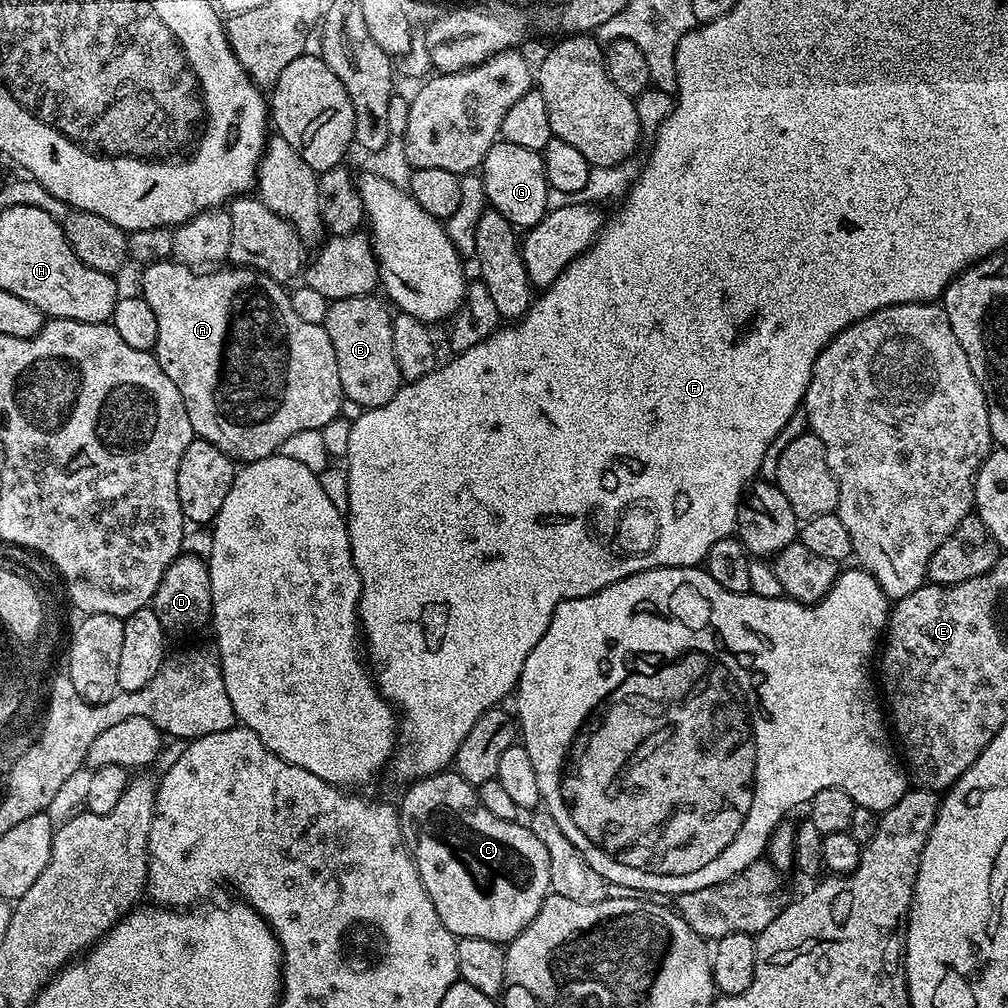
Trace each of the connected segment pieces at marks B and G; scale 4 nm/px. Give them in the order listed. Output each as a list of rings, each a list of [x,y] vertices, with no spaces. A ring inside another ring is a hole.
[[[369,294],[331,301],[326,310],[323,326],[338,358],[338,382],[342,382],[345,401],[353,400],[360,410],[386,406],[402,387],[394,358],[393,313],[387,307],[379,295]]]
[[[497,139],[486,150],[484,163],[478,169],[478,175],[484,182],[484,199],[502,218],[511,222],[517,230],[533,228],[550,208],[550,189],[544,158],[541,153],[526,150],[526,146],[514,146],[514,142]]]

